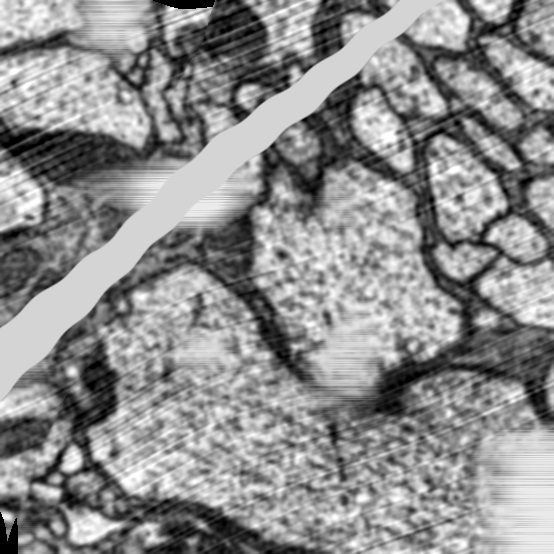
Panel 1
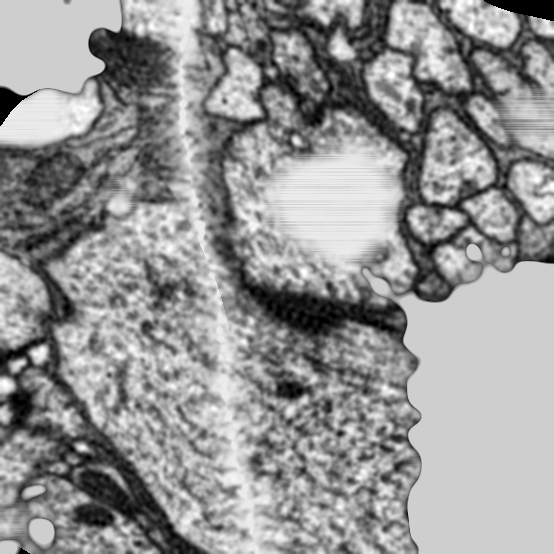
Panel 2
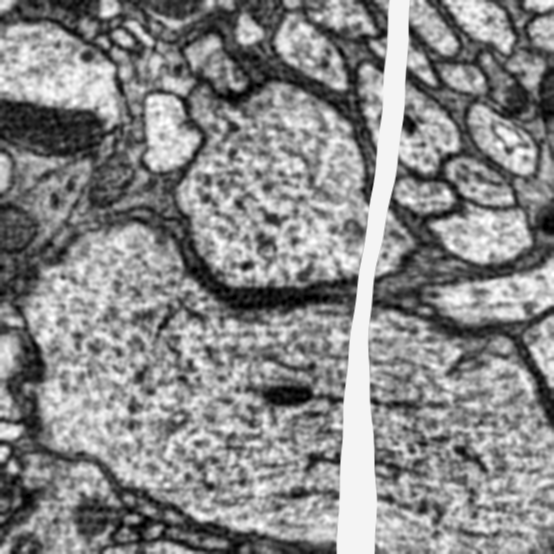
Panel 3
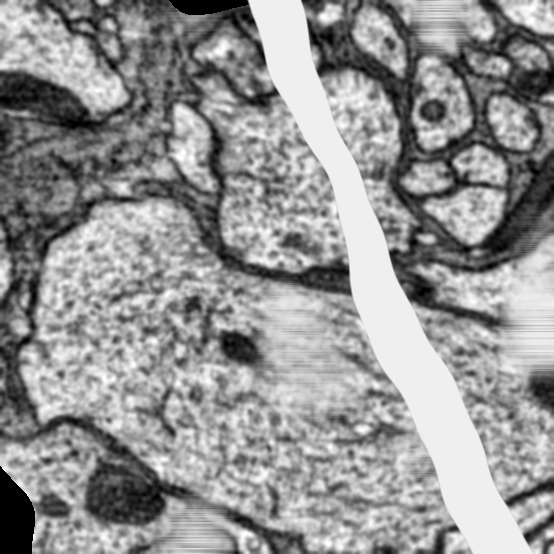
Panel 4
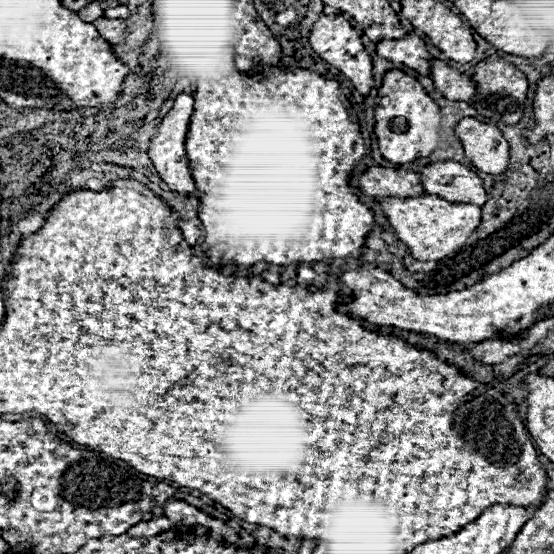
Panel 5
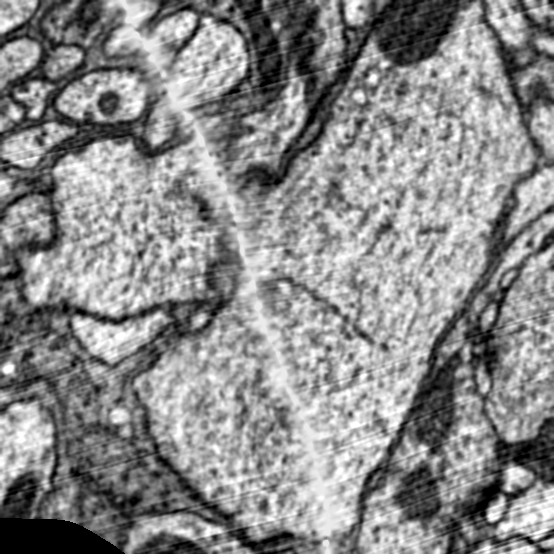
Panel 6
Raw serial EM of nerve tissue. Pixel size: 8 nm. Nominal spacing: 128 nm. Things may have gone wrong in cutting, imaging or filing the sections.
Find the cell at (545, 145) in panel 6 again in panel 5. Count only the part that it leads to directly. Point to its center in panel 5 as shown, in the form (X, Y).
(459, 553)

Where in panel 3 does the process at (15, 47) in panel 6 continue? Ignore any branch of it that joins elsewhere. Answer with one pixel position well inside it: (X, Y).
(420, 14)

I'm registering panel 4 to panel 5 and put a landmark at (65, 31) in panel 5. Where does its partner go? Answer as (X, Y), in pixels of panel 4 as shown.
(52, 42)

